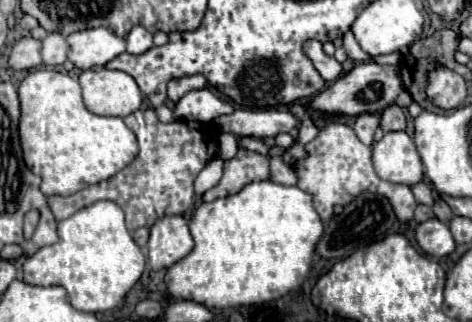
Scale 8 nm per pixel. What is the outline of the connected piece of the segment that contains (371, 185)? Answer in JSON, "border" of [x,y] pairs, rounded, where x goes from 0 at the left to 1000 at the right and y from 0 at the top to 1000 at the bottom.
{"border":[[[712,379],[691,385],[678,404],[678,416],[648,447],[648,466],[653,466],[653,491],[623,509],[623,528],[631,540],[631,584],[653,596],[665,615],[665,646],[682,683],[695,683],[703,671],[708,634],[729,640],[742,627],[742,615],[758,609],[767,590],[822,609],[843,683],[864,689],[877,677],[877,652],[886,634],[877,621],[873,590],[856,571],[831,571],[797,547],[784,497],[788,460],[767,447],[742,391],[712,385]]]}

